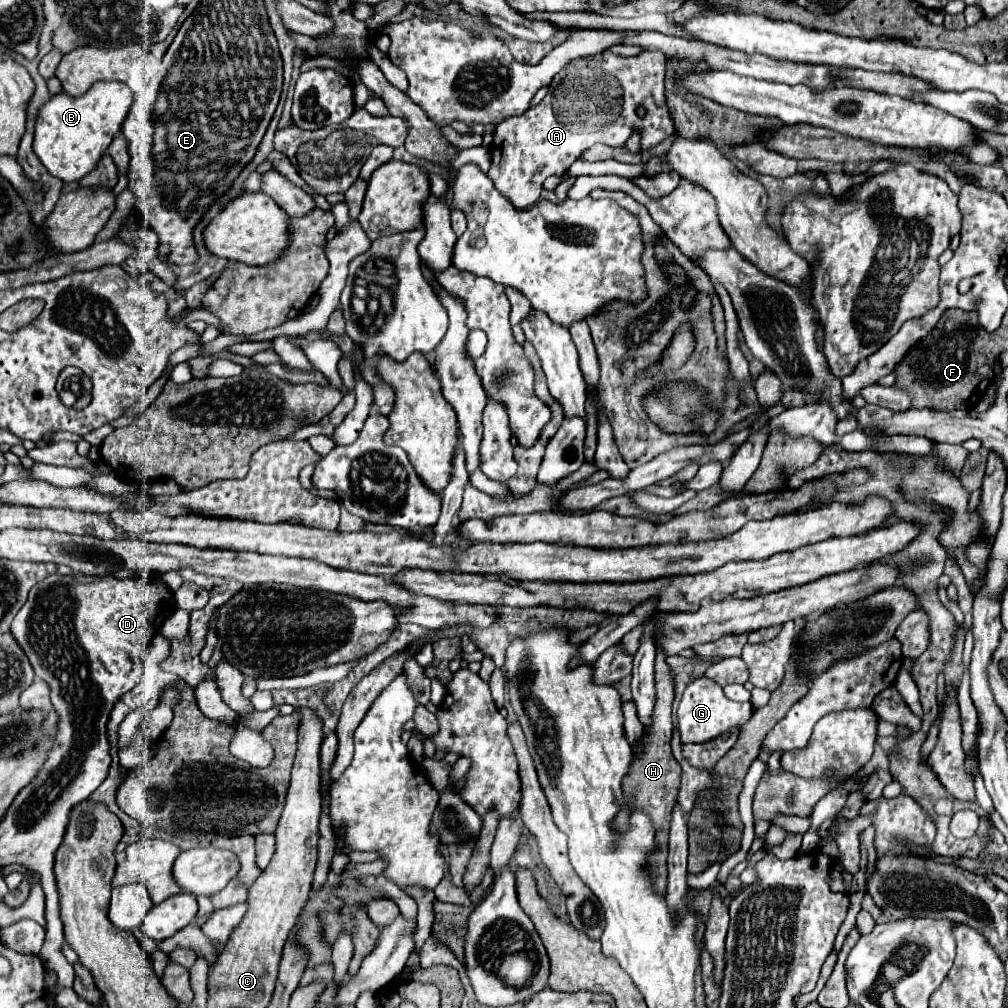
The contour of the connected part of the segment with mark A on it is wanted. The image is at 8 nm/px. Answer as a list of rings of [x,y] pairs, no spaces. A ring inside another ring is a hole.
[[[643,51],[637,57],[619,57],[613,53],[601,53],[597,57],[579,57],[569,61],[567,69],[561,69],[545,95],[545,99],[537,105],[527,109],[527,113],[519,117],[509,117],[507,121],[499,123],[493,133],[491,145],[491,169],[489,177],[493,179],[499,193],[503,193],[517,209],[527,209],[537,203],[539,193],[543,189],[543,181],[549,175],[561,175],[587,147],[595,143],[605,143],[609,147],[621,147],[629,135],[631,127],[643,129],[641,149],[651,149],[665,137],[675,133],[673,121],[669,117],[669,109],[665,105],[665,87],[663,87],[663,73],[665,73],[663,53],[649,53]],[[639,107],[645,107],[645,115],[637,113]]]

